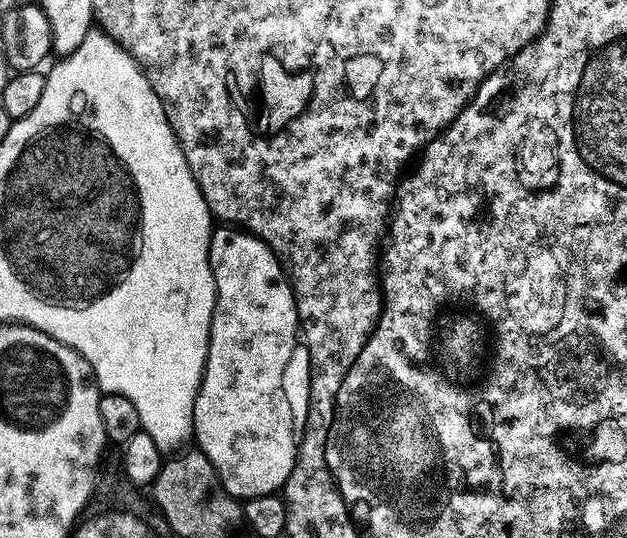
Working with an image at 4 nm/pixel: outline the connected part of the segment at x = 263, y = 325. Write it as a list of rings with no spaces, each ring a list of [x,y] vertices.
[[[220,226],[213,231],[212,241],[208,247],[208,261],[212,267],[212,277],[216,283],[216,309],[212,315],[210,338],[208,339],[208,357],[204,363],[204,377],[200,379],[200,389],[194,402],[192,415],[192,430],[195,443],[200,451],[210,458],[222,486],[231,496],[243,502],[255,496],[270,496],[279,493],[290,478],[290,470],[294,470],[294,462],[298,455],[298,442],[294,438],[289,403],[286,402],[285,391],[282,390],[282,374],[285,373],[286,364],[290,354],[294,353],[298,345],[298,317],[296,315],[296,299],[292,296],[292,285],[278,258],[258,237],[251,232],[241,230],[236,226]]]

